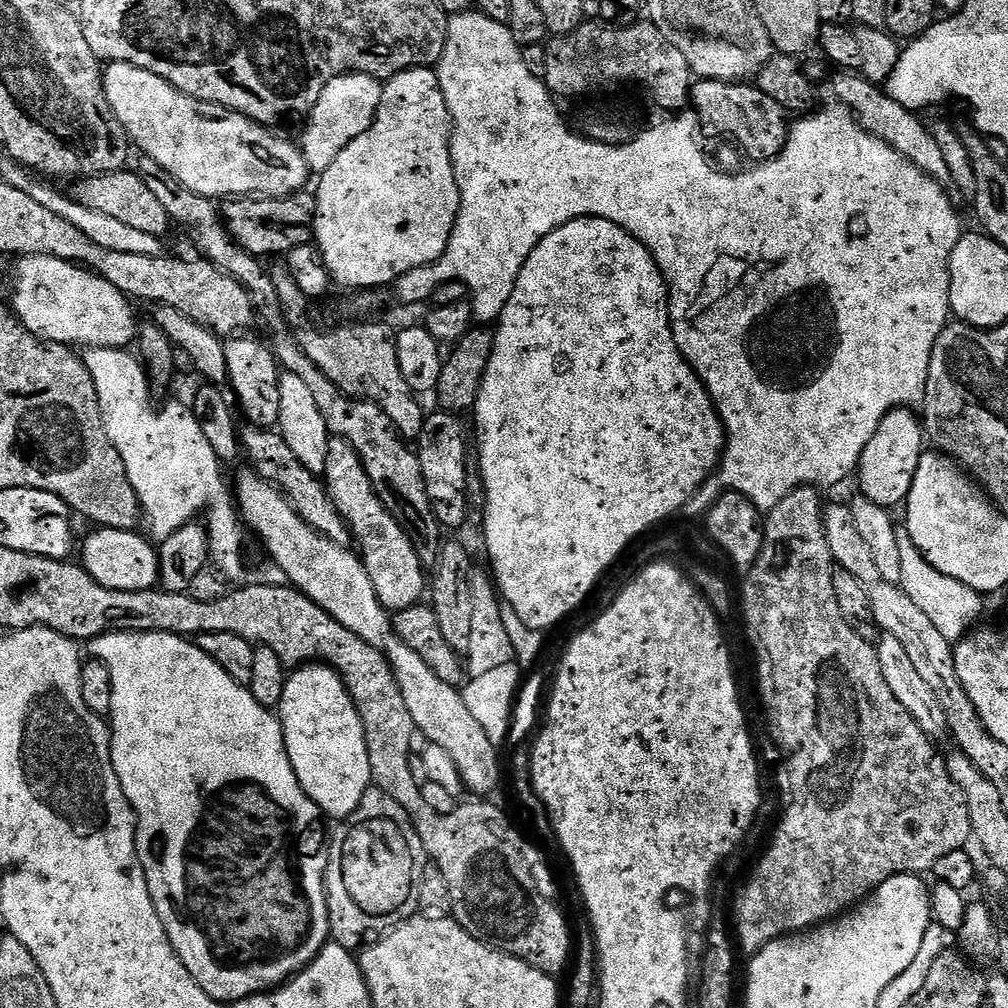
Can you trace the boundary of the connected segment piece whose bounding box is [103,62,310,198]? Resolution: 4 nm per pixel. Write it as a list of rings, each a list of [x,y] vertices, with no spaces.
[[[112,62],[103,69],[103,73],[104,89],[106,90],[106,98],[110,102],[110,110],[114,110],[118,122],[122,122],[122,126],[128,131],[129,141],[135,147],[137,144],[144,151],[143,155],[147,159],[158,162],[158,166],[162,166],[170,175],[178,178],[182,182],[182,186],[194,190],[194,194],[209,198],[217,198],[216,196],[224,196],[223,198],[271,198],[273,196],[290,196],[293,192],[301,191],[307,185],[304,183],[307,182],[308,176],[310,177],[310,169],[308,163],[304,160],[303,151],[297,145],[295,148],[290,141],[283,140],[280,134],[277,134],[273,129],[266,128],[262,124],[255,124],[250,118],[232,112],[228,108],[222,107],[221,104],[207,104],[201,100],[190,98],[178,91],[173,84],[168,84],[162,78],[158,78],[158,74],[150,74],[150,70],[142,70],[138,66]]]

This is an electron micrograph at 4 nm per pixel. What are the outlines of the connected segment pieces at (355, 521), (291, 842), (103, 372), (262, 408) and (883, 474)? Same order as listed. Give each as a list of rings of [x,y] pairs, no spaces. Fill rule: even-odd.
[[[337,436],[329,439],[322,479],[334,506],[338,506],[338,514],[342,514],[352,530],[359,558],[364,563],[366,574],[370,574],[370,582],[374,582],[374,594],[382,606],[395,614],[421,603],[426,596],[426,566],[418,558],[402,525],[389,514],[386,506],[382,506],[360,455],[350,442]]]
[[[107,632],[105,636],[99,636],[91,645],[91,648],[91,655],[108,667],[110,670],[110,682],[114,682],[114,702],[112,703],[110,717],[112,761],[114,762],[114,770],[118,774],[118,782],[122,782],[122,790],[136,815],[136,858],[146,874],[148,893],[158,910],[158,918],[162,918],[162,926],[166,926],[166,934],[170,938],[178,958],[182,958],[186,970],[190,970],[190,974],[194,978],[194,982],[198,982],[201,992],[210,994],[210,998],[220,1001],[221,1005],[224,1006],[235,1005],[236,1001],[242,998],[257,996],[259,992],[267,992],[288,983],[296,973],[301,972],[324,949],[324,945],[329,943],[330,940],[328,895],[324,889],[324,871],[328,868],[328,849],[326,847],[326,828],[324,832],[323,822],[325,823],[325,821],[322,819],[322,813],[319,806],[302,790],[302,786],[294,774],[294,766],[290,766],[288,751],[284,748],[284,731],[279,719],[269,709],[260,705],[252,697],[245,685],[234,682],[234,678],[230,678],[230,674],[226,674],[226,670],[222,670],[222,666],[218,666],[218,662],[214,662],[214,658],[210,658],[205,654],[191,639],[175,636],[174,634],[162,634],[161,632]]]
[[[89,348],[83,353],[84,365],[94,378],[106,434],[122,454],[130,486],[138,494],[138,502],[147,531],[153,541],[170,538],[182,526],[193,523],[199,512],[208,508],[206,527],[213,565],[226,566],[229,581],[243,586],[253,579],[252,572],[244,568],[244,544],[240,540],[220,540],[232,536],[238,524],[238,508],[233,493],[224,485],[220,473],[222,462],[214,454],[202,426],[187,403],[168,404],[156,409],[152,405],[153,389],[148,383],[148,372],[131,351],[118,348]]]
[[[237,334],[231,338],[225,339],[224,340],[224,349],[226,350],[226,364],[228,366],[228,384],[230,385],[230,392],[231,392],[231,388],[232,388],[232,392],[231,395],[234,397],[235,400],[235,396],[236,395],[236,400],[235,403],[238,405],[239,408],[239,404],[240,403],[240,408],[239,411],[242,413],[243,416],[243,412],[244,411],[244,416],[246,419],[248,419],[247,423],[249,425],[251,425],[251,427],[254,428],[267,428],[269,430],[275,429],[277,427],[277,425],[279,425],[280,423],[280,415],[282,414],[282,390],[280,389],[280,374],[281,374],[281,367],[280,367],[280,362],[279,360],[276,359],[276,356],[273,354],[271,347],[269,347],[269,345],[267,343],[264,344],[262,341],[259,340],[258,337],[256,336],[248,336],[248,335],[252,335],[252,334]]]
[[[893,408],[890,414],[886,414],[886,418],[882,418],[874,438],[870,438],[862,454],[858,469],[859,491],[870,502],[883,508],[896,510],[899,504],[901,507],[907,501],[914,474],[918,470],[918,462],[925,451],[926,433],[921,417],[906,408]]]

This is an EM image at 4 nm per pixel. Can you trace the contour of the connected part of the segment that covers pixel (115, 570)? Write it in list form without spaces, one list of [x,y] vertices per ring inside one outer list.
[[[97,527],[96,532],[89,534],[85,540],[82,540],[82,548],[84,544],[84,560],[82,566],[90,574],[90,578],[94,578],[94,582],[98,582],[102,586],[106,586],[110,590],[126,590],[133,592],[134,590],[150,590],[156,588],[160,582],[160,557],[157,549],[154,547],[153,541],[147,535],[139,536],[139,531],[133,530],[114,530],[113,528]]]

